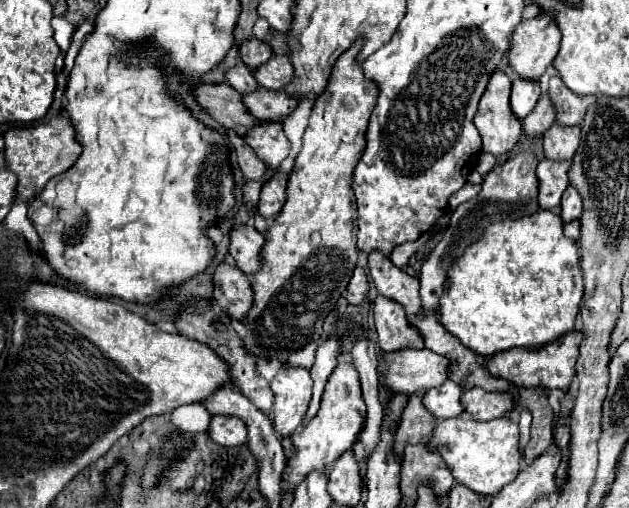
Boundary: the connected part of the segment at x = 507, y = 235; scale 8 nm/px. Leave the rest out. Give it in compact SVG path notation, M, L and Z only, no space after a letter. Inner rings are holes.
M537 211L523 219L509 219L489 225L477 243L469 245L447 273L439 301L441 325L477 355L491 357L511 347L541 347L575 327L583 297L579 247L563 235L563 221L551 211Z

